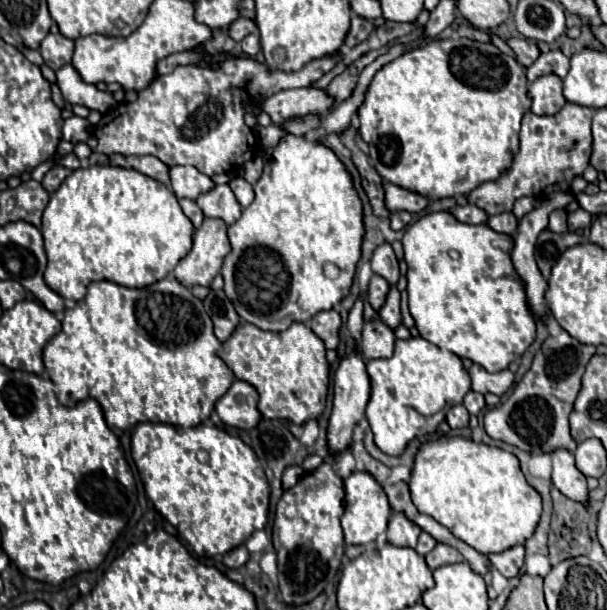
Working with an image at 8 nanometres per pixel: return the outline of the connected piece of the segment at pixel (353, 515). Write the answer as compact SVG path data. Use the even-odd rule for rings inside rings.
M352 472L344 480L344 514L342 514L342 530L346 544L368 544L376 540L378 534L386 532L386 524L392 510L382 486L368 472Z

